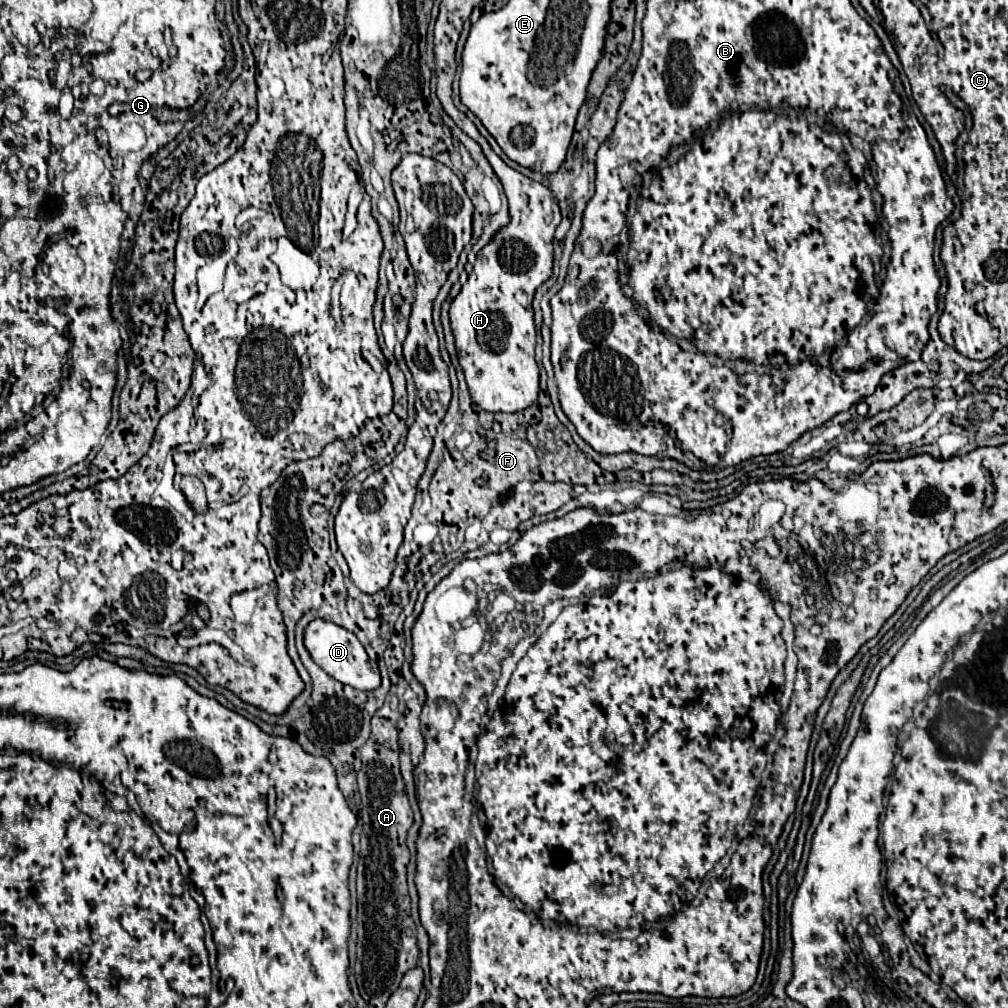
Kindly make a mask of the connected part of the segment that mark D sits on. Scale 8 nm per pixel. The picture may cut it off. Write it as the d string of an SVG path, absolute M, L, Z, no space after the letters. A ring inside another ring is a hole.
M313 619L307 627L305 627L305 647L307 651L311 653L313 661L323 667L333 679L345 683L345 685L351 685L355 689L361 689L361 691L371 691L371 689L377 689L377 685L381 683L381 677L379 677L379 669L375 665L375 661L371 661L363 649L363 645L359 643L359 639L343 629L341 625L335 625L331 621L325 621L325 619Z

